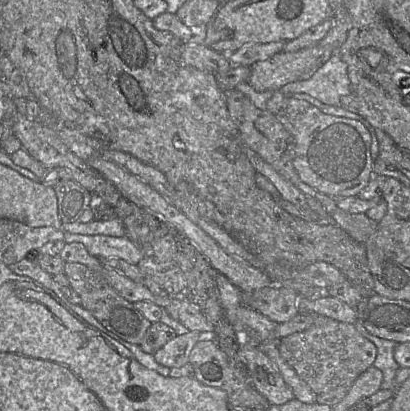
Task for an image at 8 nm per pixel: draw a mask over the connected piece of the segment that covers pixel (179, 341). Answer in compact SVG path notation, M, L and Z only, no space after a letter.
M189 331L184 335L177 335L153 354L153 357L162 366L182 367L188 363L191 350L196 343L209 334Z

